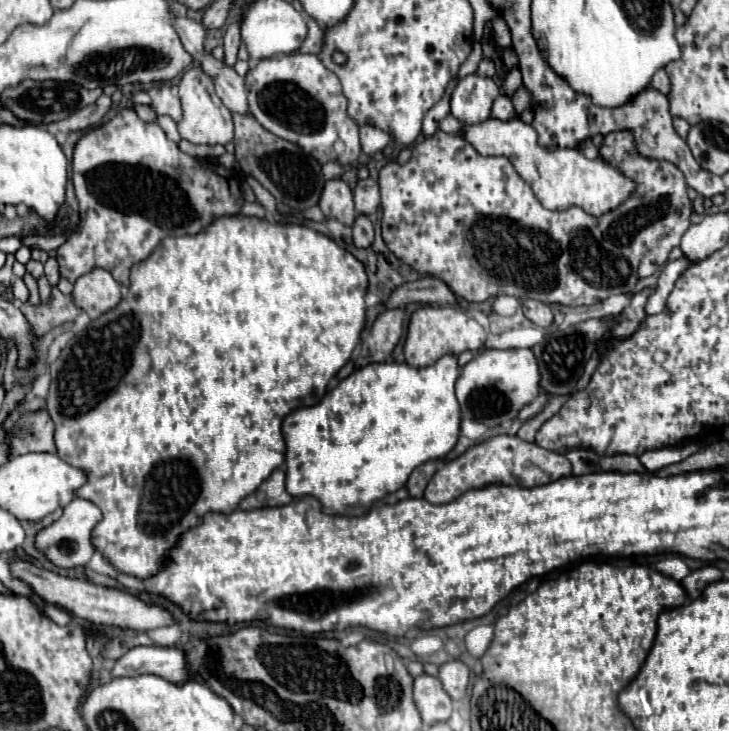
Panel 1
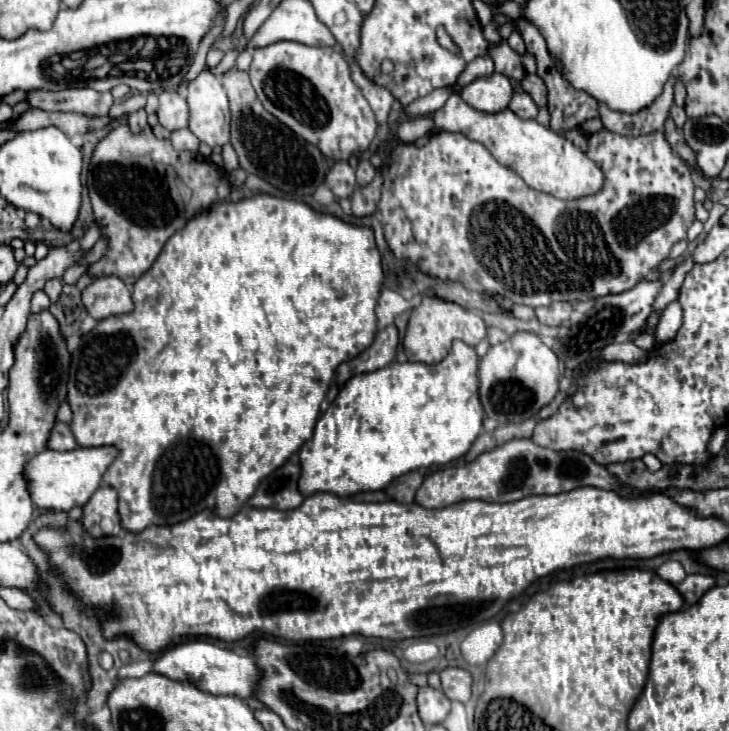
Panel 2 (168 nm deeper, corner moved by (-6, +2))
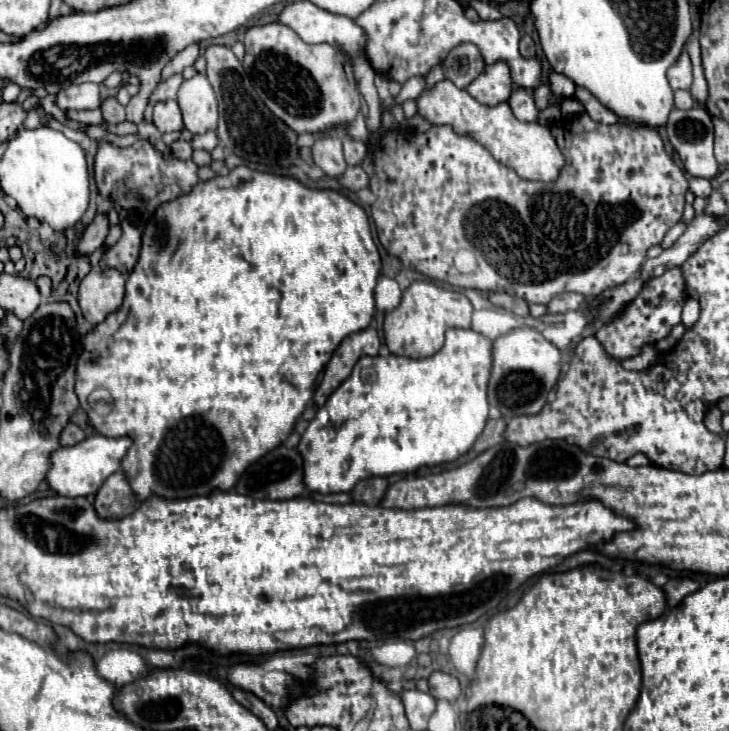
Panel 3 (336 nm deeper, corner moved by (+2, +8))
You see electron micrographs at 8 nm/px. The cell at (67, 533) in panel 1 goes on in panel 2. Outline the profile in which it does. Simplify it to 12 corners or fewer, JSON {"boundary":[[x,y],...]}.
{"boundary":[[100,486],[82,506],[84,534],[118,536],[116,490]]}

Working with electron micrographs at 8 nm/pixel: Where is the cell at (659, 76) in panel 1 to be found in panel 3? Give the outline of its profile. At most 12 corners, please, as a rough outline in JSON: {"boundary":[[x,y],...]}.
{"boundary":[[688,90],[674,92],[674,106],[690,110],[696,106]]}

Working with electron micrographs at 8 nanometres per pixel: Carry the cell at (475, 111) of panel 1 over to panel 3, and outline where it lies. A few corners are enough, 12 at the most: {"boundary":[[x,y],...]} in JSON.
{"boundary":[[496,62],[466,88],[480,104],[496,106],[512,94],[506,62]]}

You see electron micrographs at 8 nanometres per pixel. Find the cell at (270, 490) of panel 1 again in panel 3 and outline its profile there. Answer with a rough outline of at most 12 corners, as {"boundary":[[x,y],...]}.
{"boundary":[[276,448],[248,466],[234,490],[288,500],[304,492],[302,456]]}

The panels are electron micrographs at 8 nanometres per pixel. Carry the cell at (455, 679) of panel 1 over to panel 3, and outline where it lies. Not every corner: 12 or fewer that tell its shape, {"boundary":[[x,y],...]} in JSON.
{"boundary":[[432,672],[430,694],[436,700],[454,702],[460,682],[446,672]]}

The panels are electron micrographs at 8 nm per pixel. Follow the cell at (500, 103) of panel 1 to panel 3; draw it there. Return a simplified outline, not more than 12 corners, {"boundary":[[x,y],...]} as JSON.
{"boundary":[[516,88],[508,100],[522,122],[538,122],[532,90]]}

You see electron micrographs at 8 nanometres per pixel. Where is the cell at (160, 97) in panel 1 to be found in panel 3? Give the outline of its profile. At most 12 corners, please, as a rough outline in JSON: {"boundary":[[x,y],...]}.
{"boundary":[[176,100],[154,106],[154,126],[160,132],[182,130]]}

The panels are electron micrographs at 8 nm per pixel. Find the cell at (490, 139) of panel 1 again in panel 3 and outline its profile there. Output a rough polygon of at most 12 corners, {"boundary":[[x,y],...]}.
{"boundary":[[442,80],[416,98],[430,124],[480,142],[526,180],[566,160],[550,130]]}

